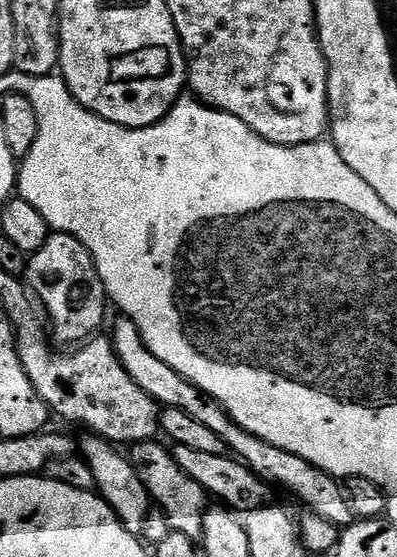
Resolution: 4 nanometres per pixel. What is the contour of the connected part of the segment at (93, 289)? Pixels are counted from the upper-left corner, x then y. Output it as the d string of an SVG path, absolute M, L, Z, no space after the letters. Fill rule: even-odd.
M51 232L48 240L44 240L44 248L29 255L24 281L33 297L40 303L41 309L50 313L48 330L49 333L50 330L54 333L55 343L85 343L97 331L94 329L106 318L106 289L88 248L84 248L84 244L76 240L76 236Z

